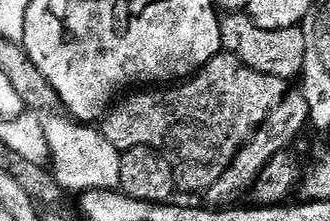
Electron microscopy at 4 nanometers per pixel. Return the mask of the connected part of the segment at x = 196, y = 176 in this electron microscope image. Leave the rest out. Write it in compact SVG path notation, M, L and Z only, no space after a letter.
M220 53L190 79L178 85L139 90L131 93L136 95L128 94L112 106L109 114L102 120L101 133L120 153L130 153L138 147L154 147L157 151L170 153L181 164L182 186L187 186L191 191L205 193L213 184L221 181L221 177L233 165L240 151L251 142L256 131L267 122L267 118L287 96L289 87L281 77L269 77L245 65L245 61L235 55Z

